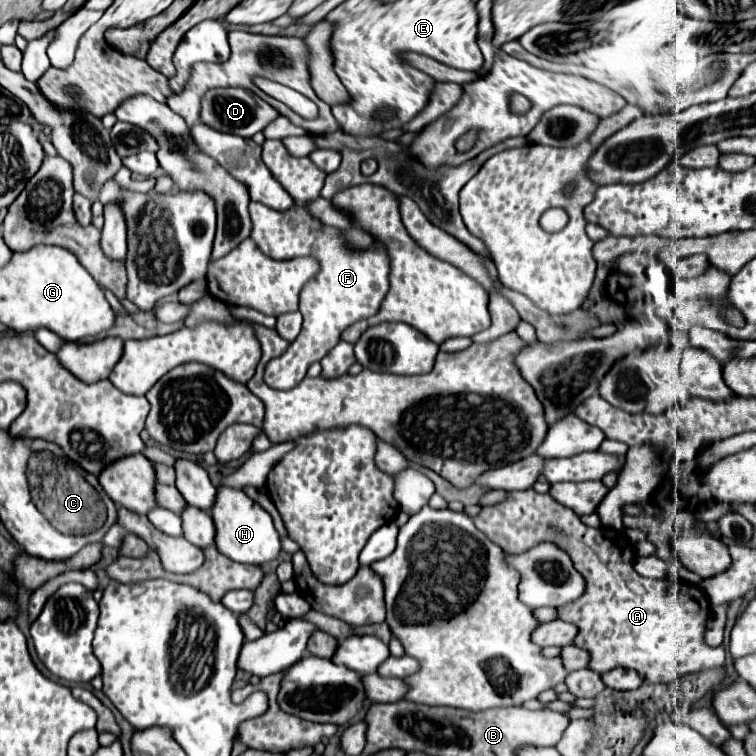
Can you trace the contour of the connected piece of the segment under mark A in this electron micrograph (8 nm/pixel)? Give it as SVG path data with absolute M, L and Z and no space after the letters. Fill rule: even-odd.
M534 489L512 491L504 503L484 507L482 513L474 517L474 523L482 533L486 533L488 539L500 545L506 553L520 555L530 547L548 541L570 555L576 569L586 579L586 593L582 595L582 605L566 605L566 607L558 607L558 611L560 611L560 619L566 619L580 629L578 637L574 639L574 645L590 651L592 659L588 667L592 671L606 673L616 667L624 667L624 669L638 671L648 683L672 683L678 677L684 677L688 673L724 665L724 653L726 653L724 645L710 647L704 641L706 625L710 619L710 601L706 599L706 593L700 587L670 577L648 579L638 575L632 567L632 545L630 547L616 545L612 539L606 537L606 531L584 525L574 511L558 503L550 493L542 495L536 493Z

